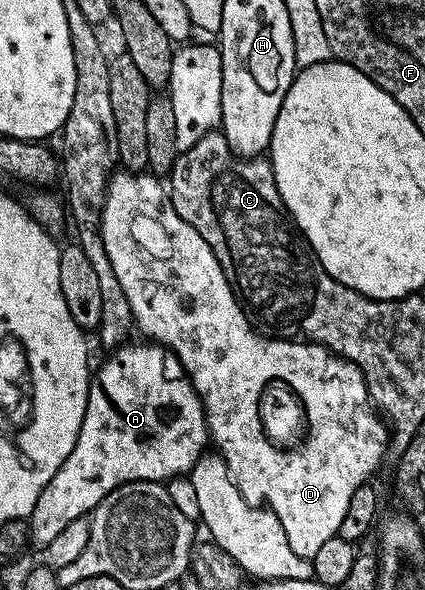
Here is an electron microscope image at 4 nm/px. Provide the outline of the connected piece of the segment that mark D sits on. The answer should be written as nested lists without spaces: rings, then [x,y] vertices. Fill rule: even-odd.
[[[118,170],[110,178],[109,188],[105,190],[105,204],[101,207],[101,236],[103,237],[103,245],[107,249],[107,257],[111,257],[111,269],[115,269],[115,277],[119,277],[119,285],[123,285],[123,293],[127,293],[127,301],[131,305],[134,324],[139,328],[139,331],[141,327],[142,333],[145,334],[142,336],[148,337],[158,345],[168,347],[177,358],[189,384],[193,386],[197,391],[197,396],[201,398],[201,403],[205,407],[205,423],[209,427],[209,438],[212,446],[218,447],[214,448],[225,460],[229,475],[233,478],[233,484],[248,503],[264,505],[272,511],[279,521],[279,525],[283,525],[283,533],[287,533],[289,548],[299,557],[312,561],[315,553],[319,553],[319,549],[325,542],[338,538],[343,525],[343,516],[347,514],[347,504],[351,502],[351,493],[355,493],[355,489],[359,489],[359,485],[368,483],[374,478],[372,475],[376,473],[377,466],[385,459],[385,450],[390,450],[391,447],[390,428],[369,397],[369,390],[365,384],[363,373],[348,359],[333,354],[329,348],[321,343],[270,337],[268,334],[265,334],[266,336],[260,335],[256,331],[258,328],[251,322],[230,276],[219,265],[211,245],[207,245],[204,237],[194,227],[187,225],[187,221],[183,221],[183,217],[179,217],[179,213],[175,213],[175,205],[169,200],[166,184],[160,178],[150,177],[145,173]],[[269,379],[285,379],[285,383],[289,383],[289,387],[297,387],[297,391],[301,391],[301,399],[305,399],[305,407],[309,407],[309,419],[313,419],[313,439],[309,439],[309,443],[305,443],[305,447],[301,447],[301,451],[293,451],[293,455],[281,455],[281,449],[273,451],[273,447],[269,447],[269,443],[265,443],[265,439],[261,439],[261,423],[257,423],[257,395],[261,395],[261,387],[265,387],[265,383],[269,383]]]

